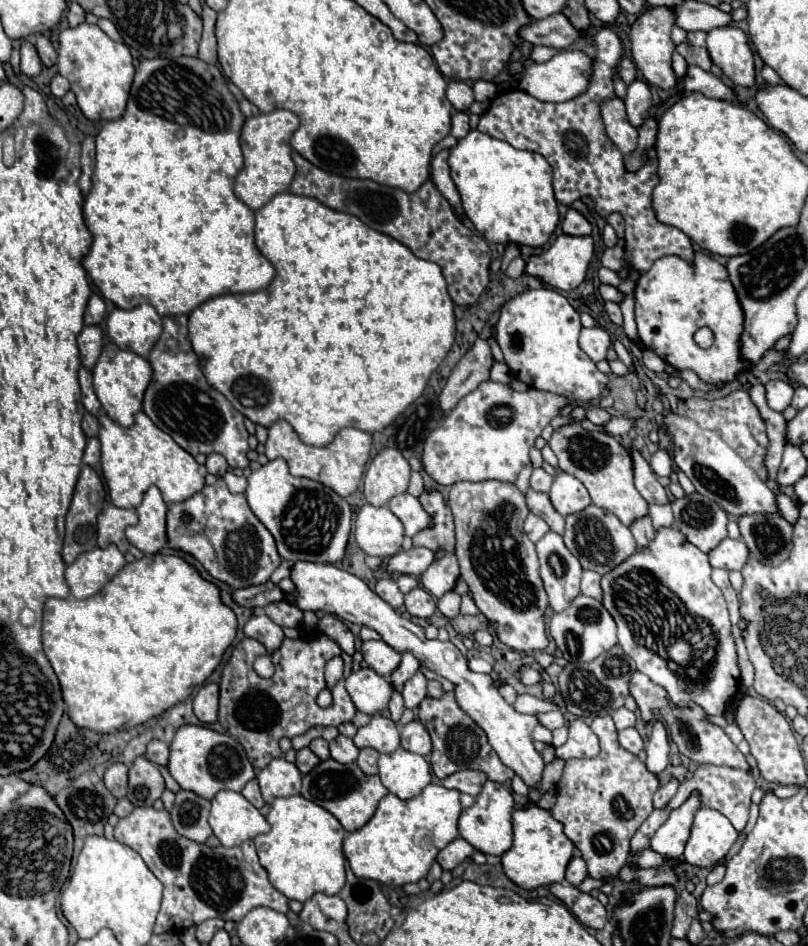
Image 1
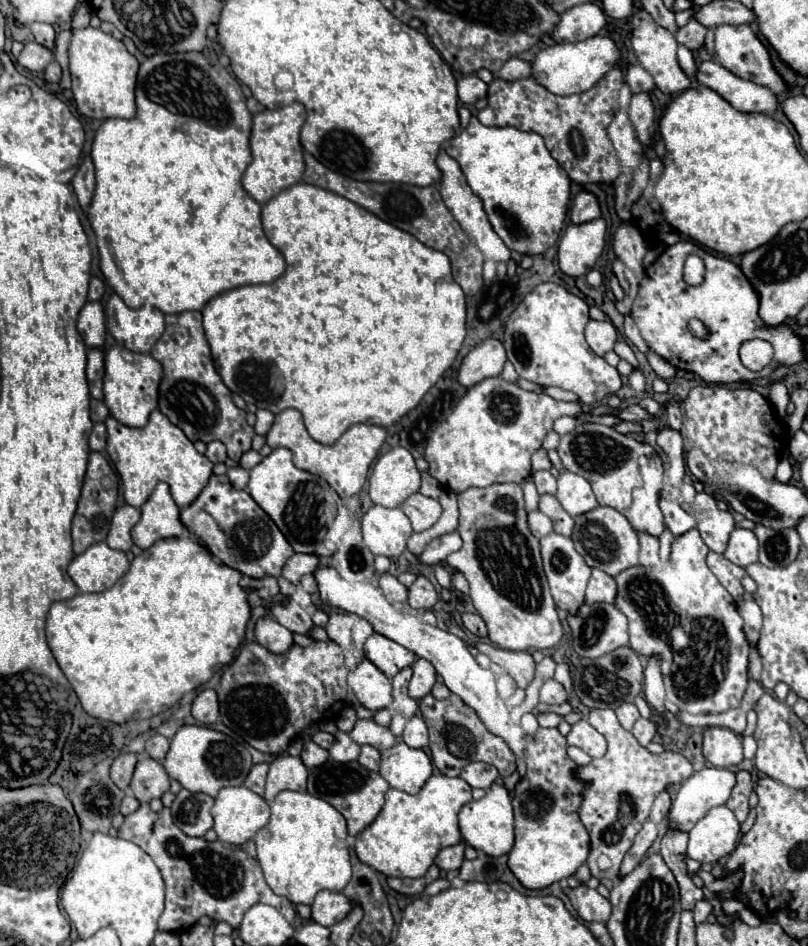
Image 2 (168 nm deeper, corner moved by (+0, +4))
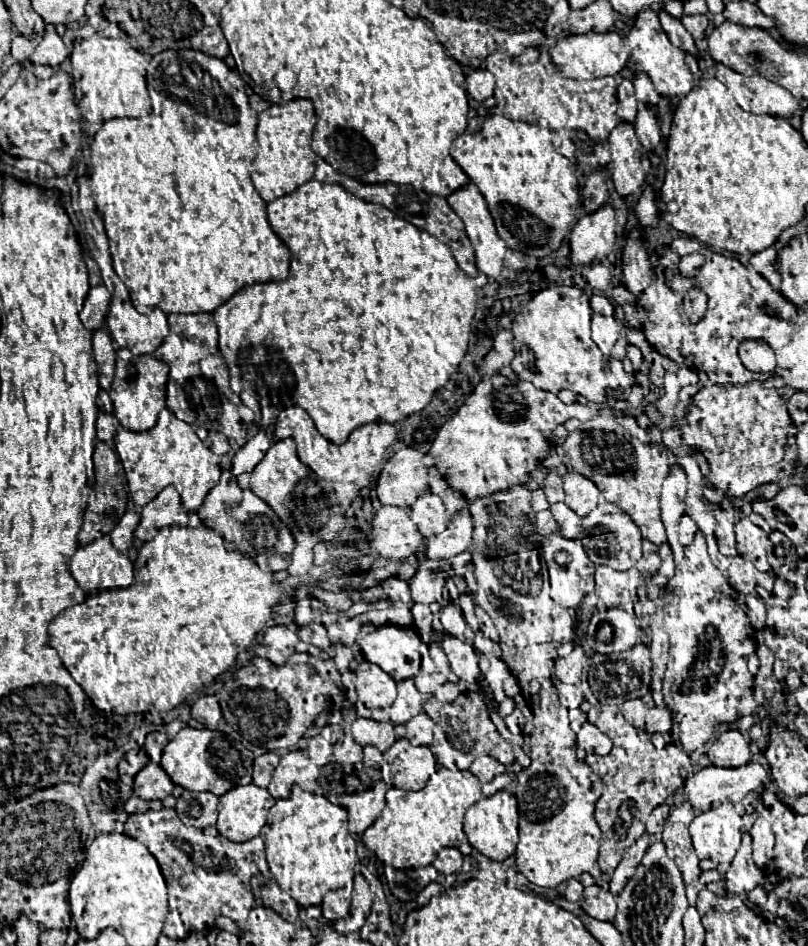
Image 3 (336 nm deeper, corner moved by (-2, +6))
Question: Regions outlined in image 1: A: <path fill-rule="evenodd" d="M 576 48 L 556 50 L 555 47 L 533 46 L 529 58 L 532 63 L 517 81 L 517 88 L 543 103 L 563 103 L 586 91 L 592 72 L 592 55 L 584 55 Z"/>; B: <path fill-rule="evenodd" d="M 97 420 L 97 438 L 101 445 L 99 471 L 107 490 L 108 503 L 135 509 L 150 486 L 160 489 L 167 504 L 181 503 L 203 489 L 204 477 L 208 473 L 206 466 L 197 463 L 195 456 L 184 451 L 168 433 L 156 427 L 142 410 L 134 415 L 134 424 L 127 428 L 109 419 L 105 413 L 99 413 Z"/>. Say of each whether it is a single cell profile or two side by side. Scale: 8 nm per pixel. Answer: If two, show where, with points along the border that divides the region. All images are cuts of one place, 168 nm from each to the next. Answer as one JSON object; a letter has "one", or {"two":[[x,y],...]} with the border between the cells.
{"A":{"two":[[558,52],[544,62],[532,62]]},"B":"one"}

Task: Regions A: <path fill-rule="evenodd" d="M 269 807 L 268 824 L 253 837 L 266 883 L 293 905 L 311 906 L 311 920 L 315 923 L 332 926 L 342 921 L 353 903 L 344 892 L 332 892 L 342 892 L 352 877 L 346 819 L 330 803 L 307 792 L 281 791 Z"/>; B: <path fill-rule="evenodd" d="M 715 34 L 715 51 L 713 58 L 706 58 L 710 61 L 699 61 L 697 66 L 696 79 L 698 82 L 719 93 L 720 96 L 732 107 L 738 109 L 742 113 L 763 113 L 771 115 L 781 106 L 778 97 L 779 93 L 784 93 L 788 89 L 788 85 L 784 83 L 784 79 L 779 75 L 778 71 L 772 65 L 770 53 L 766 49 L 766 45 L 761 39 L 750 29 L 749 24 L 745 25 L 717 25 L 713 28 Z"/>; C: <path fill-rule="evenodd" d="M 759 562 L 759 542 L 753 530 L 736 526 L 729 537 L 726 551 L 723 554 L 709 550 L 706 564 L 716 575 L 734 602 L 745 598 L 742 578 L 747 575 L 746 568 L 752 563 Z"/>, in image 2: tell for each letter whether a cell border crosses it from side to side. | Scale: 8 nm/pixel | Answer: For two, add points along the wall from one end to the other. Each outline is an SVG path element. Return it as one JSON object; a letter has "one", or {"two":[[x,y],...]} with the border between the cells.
{"A":{"two":[[332,891],[327,889],[320,890],[312,899],[311,906]]},"B":{"two":[[713,57],[731,72],[766,86],[776,94]]},"C":{"two":[[723,553],[729,560],[744,567]]}}

